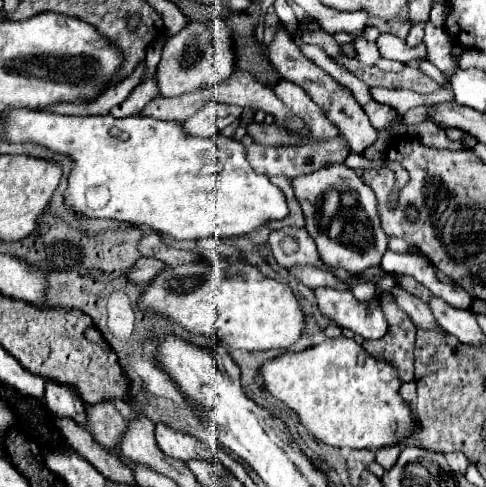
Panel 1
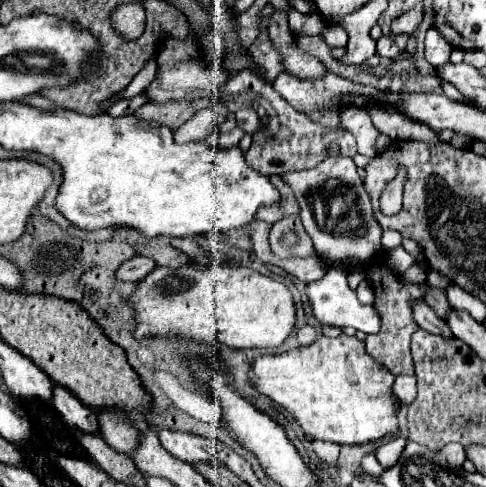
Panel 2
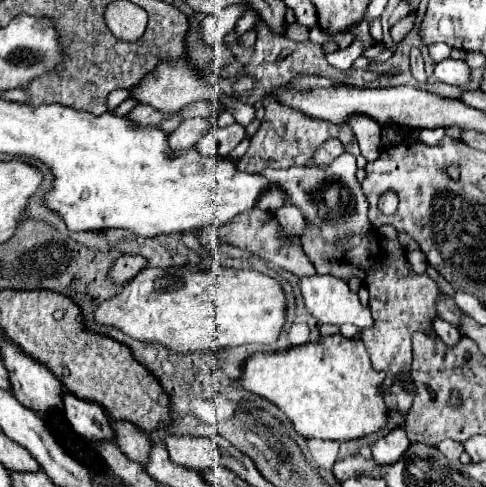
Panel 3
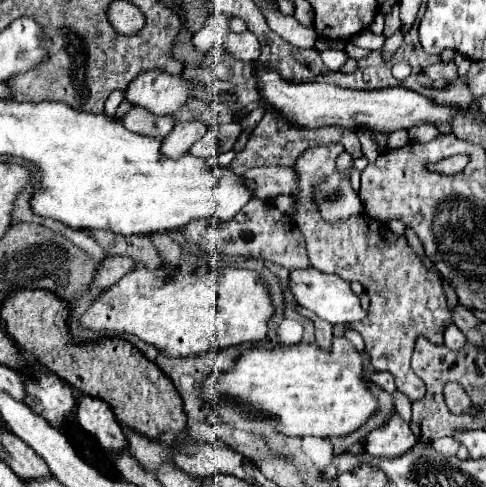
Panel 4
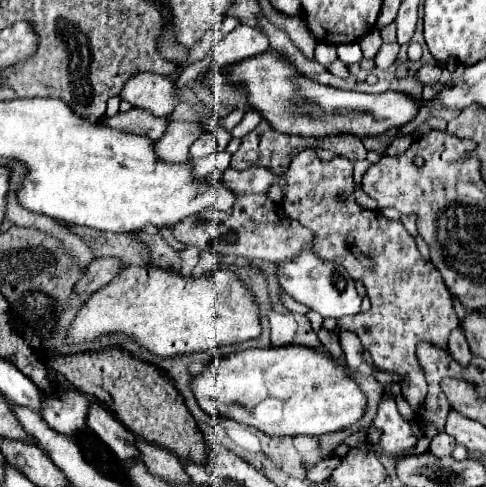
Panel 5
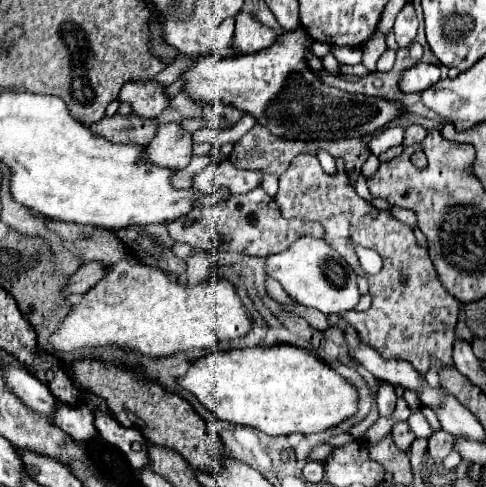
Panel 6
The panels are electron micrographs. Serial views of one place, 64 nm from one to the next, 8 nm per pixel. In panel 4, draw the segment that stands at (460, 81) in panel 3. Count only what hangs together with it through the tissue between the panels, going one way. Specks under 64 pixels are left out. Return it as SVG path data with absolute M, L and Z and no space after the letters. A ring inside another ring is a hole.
M454 60L433 64L424 68L424 73L432 81L443 80L444 82L456 82L456 78L458 78L458 68L456 68L456 62Z

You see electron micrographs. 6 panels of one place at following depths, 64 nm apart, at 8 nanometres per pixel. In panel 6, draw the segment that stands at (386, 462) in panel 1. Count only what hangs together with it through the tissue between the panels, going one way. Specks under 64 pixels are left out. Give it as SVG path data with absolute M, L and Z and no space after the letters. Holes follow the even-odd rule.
M380 382L378 386L378 416L380 418L390 418L394 414L394 406L396 406L396 394L394 388L386 382ZM394 422L392 424L392 430L390 430L390 436L392 436L392 440L396 442L396 446L400 448L400 450L408 450L410 448L410 444L414 442L414 432L410 430L410 426L408 426L408 422Z

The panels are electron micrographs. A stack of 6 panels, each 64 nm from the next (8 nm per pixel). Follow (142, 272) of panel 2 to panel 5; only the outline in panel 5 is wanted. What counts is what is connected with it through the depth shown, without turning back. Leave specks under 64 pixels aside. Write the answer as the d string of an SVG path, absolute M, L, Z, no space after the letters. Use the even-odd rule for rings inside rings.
M96 258L88 268L86 268L86 276L80 278L80 282L76 284L80 294L92 294L98 292L100 288L104 288L108 282L112 282L116 278L116 274L120 274L120 268L124 268L124 264L118 258Z

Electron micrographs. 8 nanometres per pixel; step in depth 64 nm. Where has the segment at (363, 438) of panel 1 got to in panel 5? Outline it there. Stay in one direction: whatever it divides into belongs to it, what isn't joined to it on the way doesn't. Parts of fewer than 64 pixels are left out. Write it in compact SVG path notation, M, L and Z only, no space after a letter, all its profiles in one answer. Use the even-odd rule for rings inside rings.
M296 344L218 358L194 378L192 392L208 414L254 426L268 436L322 436L352 426L366 412L366 396L348 376L344 358Z

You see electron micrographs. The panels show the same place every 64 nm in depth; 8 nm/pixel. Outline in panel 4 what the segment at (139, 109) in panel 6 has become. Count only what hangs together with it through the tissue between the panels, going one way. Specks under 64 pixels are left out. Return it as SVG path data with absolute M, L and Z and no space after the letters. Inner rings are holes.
M164 70L142 72L126 88L126 100L134 106L144 106L150 112L174 114L192 98L194 84L182 74L168 74Z

